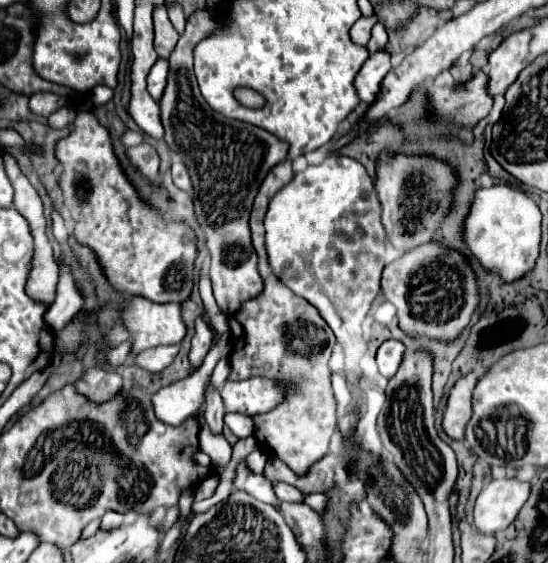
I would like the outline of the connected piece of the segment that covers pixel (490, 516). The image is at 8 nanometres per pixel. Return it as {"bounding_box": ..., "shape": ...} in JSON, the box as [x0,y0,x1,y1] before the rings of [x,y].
{"bounding_box":[474,477,530,535],"shape":[[[502,477],[502,479],[492,479],[478,495],[476,499],[476,507],[474,507],[474,529],[484,533],[484,535],[492,535],[498,529],[506,529],[518,515],[520,507],[528,501],[530,497],[530,483],[528,481],[520,481],[516,477]]]}

